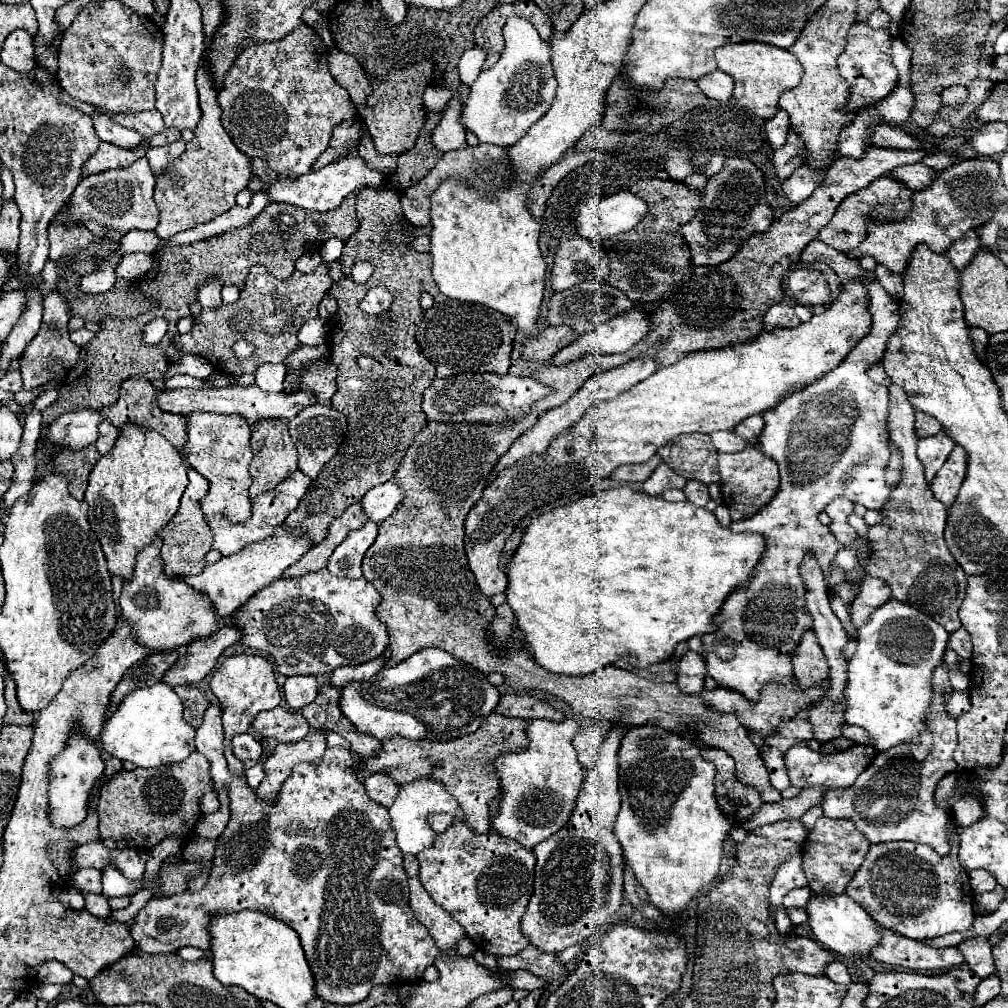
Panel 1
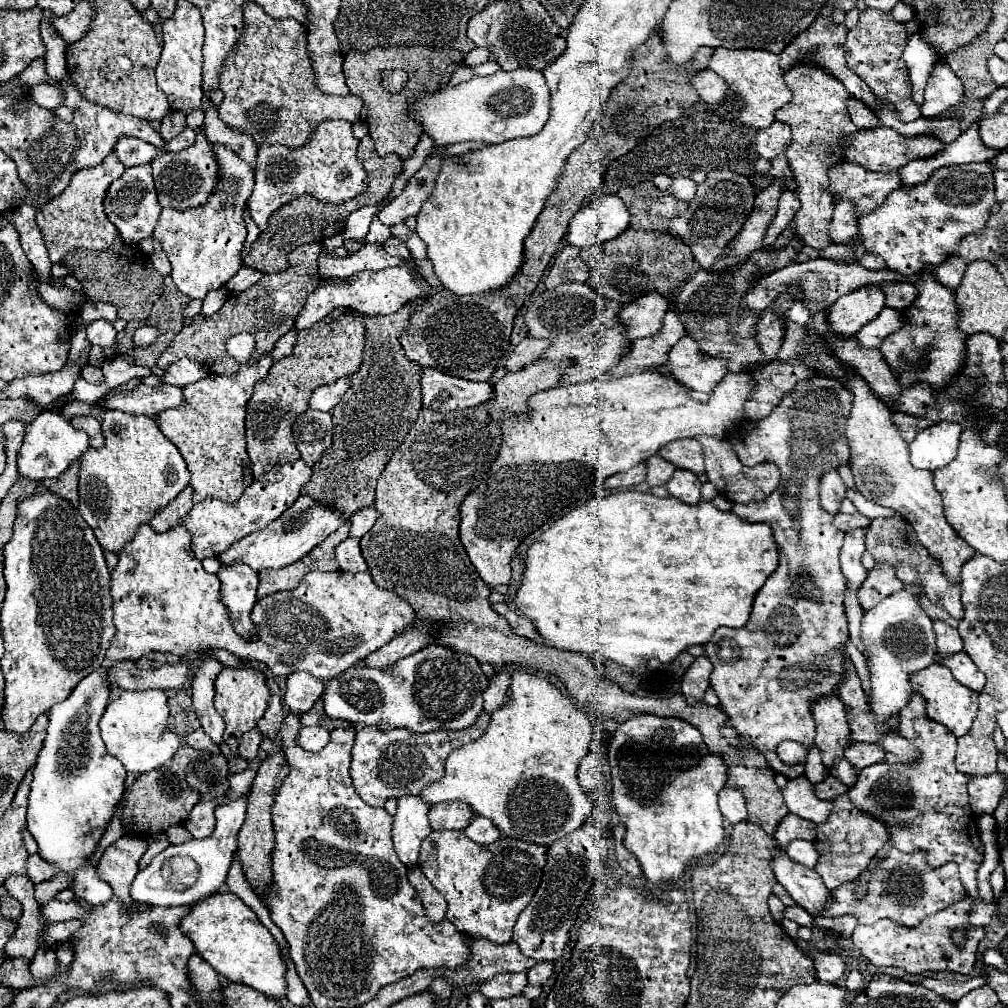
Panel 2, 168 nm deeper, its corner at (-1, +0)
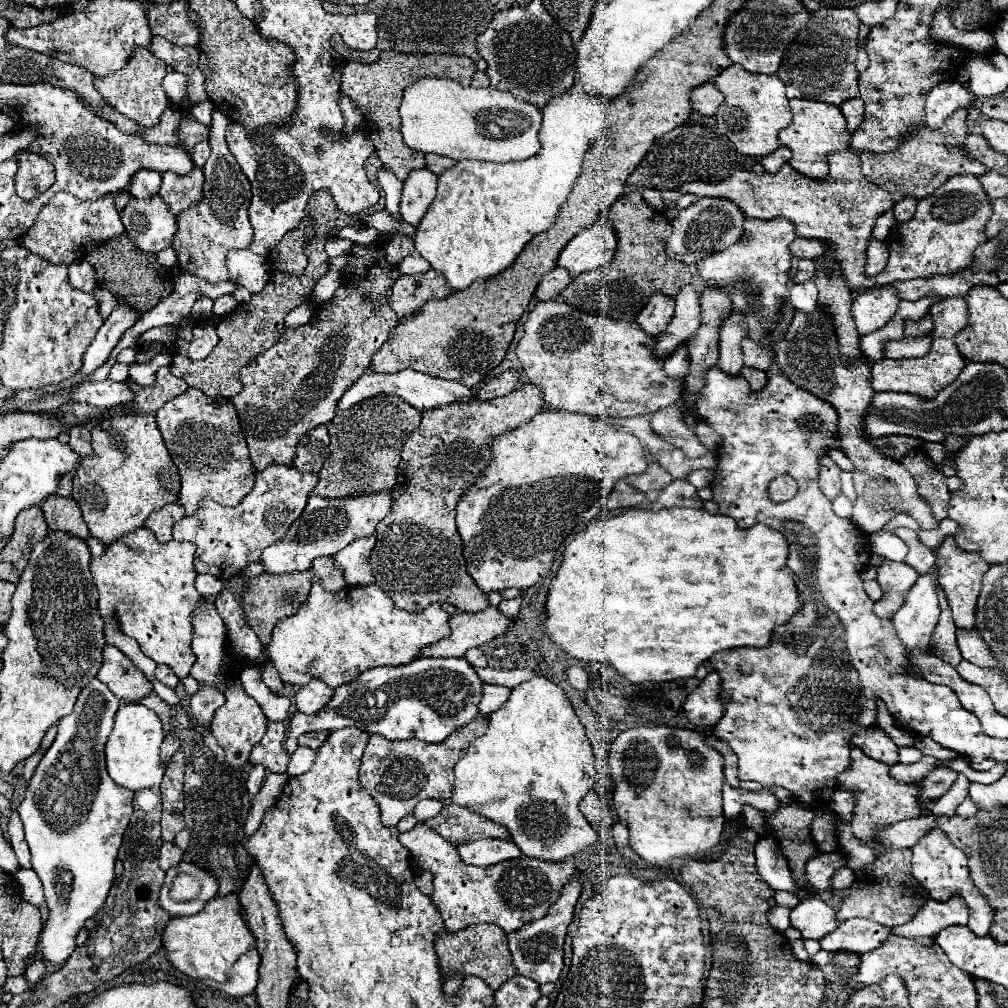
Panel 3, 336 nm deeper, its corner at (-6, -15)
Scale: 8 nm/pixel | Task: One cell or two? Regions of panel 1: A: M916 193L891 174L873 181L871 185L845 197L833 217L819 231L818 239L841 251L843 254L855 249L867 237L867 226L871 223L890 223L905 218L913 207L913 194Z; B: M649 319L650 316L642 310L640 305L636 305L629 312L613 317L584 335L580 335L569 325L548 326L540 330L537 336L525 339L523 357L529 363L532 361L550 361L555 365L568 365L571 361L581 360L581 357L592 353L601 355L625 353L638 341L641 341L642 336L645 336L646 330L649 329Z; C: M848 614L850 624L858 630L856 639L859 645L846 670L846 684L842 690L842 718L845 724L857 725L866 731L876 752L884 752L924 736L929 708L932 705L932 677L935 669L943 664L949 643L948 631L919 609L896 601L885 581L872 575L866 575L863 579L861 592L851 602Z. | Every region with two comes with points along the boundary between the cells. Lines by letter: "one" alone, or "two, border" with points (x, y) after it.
A: one
B: two, border (580, 335), (569, 344), (557, 350), (549, 358), (550, 360)
C: two, border (891, 598), (881, 604), (857, 629)

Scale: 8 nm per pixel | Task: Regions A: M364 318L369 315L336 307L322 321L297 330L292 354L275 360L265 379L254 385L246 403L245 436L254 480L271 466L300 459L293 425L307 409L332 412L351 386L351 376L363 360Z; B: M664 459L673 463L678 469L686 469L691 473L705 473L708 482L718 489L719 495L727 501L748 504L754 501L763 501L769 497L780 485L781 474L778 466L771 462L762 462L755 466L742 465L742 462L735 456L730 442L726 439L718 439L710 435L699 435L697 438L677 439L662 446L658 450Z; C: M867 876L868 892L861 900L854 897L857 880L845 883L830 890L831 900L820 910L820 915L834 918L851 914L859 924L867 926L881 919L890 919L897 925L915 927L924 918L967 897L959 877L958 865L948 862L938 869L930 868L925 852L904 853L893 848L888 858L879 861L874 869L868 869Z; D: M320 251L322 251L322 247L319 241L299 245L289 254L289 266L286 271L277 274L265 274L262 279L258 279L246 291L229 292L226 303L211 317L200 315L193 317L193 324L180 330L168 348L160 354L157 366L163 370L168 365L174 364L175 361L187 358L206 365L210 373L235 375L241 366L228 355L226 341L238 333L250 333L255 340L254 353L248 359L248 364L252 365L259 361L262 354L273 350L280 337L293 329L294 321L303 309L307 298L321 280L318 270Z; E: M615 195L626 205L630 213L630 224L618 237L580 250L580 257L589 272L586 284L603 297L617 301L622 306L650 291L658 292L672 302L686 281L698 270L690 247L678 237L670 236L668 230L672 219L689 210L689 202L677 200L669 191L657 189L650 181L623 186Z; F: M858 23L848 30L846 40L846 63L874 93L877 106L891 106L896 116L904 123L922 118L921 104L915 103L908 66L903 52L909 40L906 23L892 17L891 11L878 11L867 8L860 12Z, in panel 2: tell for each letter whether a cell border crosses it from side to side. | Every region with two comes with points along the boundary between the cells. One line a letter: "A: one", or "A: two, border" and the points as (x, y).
A: two, border (350, 376), (342, 376), (333, 382), (318, 386), (309, 396), (309, 407)
B: two, border (697, 438), (702, 447), (705, 472)
C: one
D: one
E: one
F: one

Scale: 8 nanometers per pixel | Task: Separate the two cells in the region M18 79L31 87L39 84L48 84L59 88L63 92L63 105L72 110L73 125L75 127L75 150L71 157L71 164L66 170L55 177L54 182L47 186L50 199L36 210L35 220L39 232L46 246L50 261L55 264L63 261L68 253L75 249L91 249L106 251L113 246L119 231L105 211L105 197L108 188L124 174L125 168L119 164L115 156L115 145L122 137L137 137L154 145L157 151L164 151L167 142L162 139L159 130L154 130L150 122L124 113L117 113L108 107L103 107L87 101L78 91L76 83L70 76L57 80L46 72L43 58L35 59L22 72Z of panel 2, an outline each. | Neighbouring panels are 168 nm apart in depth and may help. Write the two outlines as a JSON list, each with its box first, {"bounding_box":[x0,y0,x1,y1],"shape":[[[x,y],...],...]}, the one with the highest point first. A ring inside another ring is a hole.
[{"bounding_box":[17,58,167,199],"shape":[[[43,58],[35,59],[33,63],[25,67],[17,76],[27,88],[39,84],[48,84],[53,86],[53,88],[59,88],[63,92],[63,105],[71,109],[73,113],[73,125],[75,127],[74,154],[71,157],[71,164],[67,166],[67,169],[63,170],[58,177],[55,177],[54,182],[47,186],[46,192],[50,199],[58,197],[58,195],[63,193],[75,173],[81,171],[81,169],[97,168],[98,165],[105,162],[106,157],[114,152],[117,141],[121,140],[122,137],[137,137],[139,140],[147,141],[150,145],[154,145],[157,151],[164,151],[167,146],[167,142],[162,139],[159,130],[154,130],[153,126],[150,126],[149,121],[128,114],[117,113],[108,107],[103,107],[93,101],[87,101],[82,96],[82,93],[78,91],[76,83],[74,83],[70,76],[62,80],[51,78],[46,72]]]},{"bounding_box":[36,152,124,264],"shape":[[[115,152],[110,153],[97,168],[81,169],[75,173],[62,194],[37,208],[36,224],[53,264],[63,261],[75,249],[106,251],[113,246],[119,231],[106,215],[105,197],[110,185],[122,177],[124,170]]]}]

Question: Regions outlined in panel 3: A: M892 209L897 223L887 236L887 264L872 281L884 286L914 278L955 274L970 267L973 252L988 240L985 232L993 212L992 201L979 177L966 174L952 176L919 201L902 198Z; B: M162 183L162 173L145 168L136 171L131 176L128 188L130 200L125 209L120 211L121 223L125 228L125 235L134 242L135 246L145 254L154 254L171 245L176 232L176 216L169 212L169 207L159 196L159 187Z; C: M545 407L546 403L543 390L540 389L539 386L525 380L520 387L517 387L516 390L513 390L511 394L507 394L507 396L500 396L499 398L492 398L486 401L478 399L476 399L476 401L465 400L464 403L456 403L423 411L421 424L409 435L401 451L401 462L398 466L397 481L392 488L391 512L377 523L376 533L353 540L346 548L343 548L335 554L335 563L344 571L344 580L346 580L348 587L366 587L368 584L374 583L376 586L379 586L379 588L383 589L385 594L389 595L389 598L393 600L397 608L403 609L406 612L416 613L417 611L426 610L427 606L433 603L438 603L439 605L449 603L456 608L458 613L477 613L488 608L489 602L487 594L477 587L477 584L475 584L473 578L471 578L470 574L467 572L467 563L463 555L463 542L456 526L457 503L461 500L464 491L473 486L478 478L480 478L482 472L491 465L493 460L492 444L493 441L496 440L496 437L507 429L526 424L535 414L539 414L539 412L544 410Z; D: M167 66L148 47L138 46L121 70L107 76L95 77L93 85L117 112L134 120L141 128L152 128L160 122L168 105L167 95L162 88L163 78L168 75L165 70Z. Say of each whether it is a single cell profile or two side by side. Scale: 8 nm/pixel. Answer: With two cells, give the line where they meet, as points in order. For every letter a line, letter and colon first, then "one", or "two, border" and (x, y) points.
A: two, border (918, 201), (914, 214), (908, 220), (897, 223)
B: two, border (158, 193), (149, 194), (144, 198), (131, 196)
C: two, border (374, 534), (375, 543), (368, 555), (368, 562), (374, 582)
D: one

